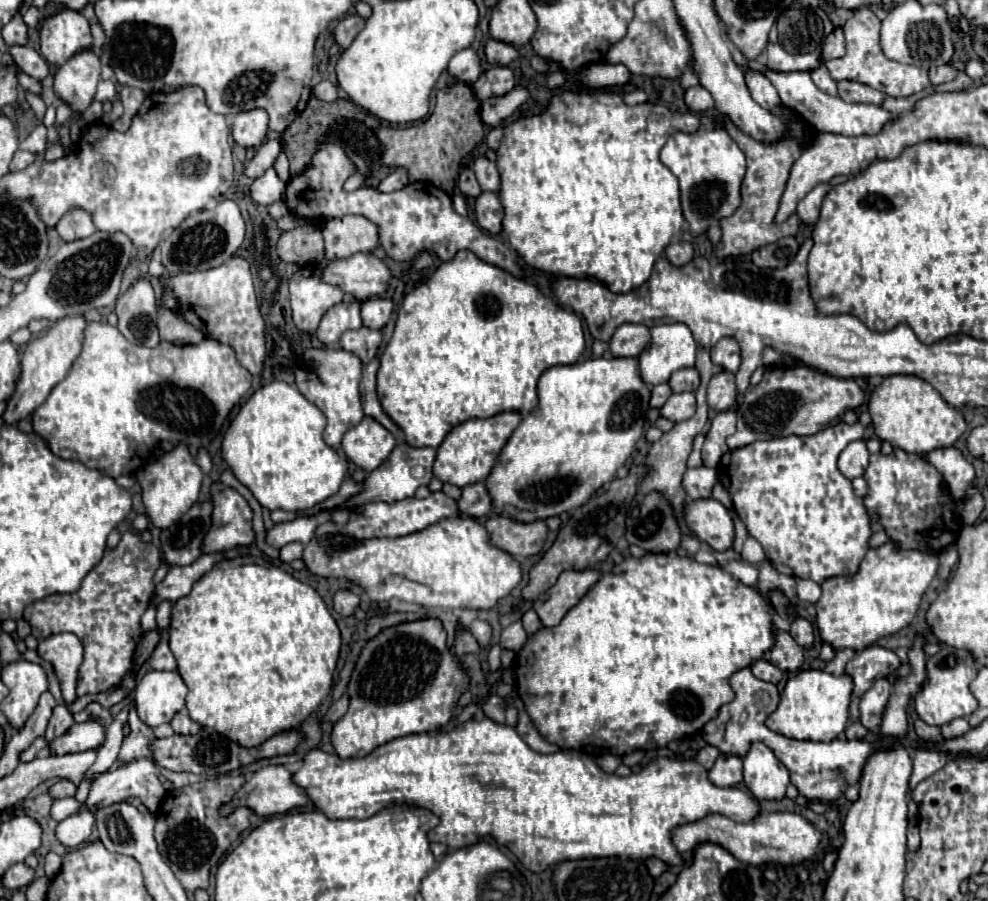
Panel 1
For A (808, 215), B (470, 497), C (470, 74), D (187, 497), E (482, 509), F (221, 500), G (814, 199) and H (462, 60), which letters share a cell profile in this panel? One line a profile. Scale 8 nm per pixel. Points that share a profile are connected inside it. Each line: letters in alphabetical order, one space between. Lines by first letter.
A G
B E
C H
D
F

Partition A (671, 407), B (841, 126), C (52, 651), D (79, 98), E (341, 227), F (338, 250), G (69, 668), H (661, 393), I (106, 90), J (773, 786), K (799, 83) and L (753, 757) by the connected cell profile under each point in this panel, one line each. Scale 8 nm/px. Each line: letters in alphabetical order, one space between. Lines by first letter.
A
B K
C G
D
E F
H
I
J L

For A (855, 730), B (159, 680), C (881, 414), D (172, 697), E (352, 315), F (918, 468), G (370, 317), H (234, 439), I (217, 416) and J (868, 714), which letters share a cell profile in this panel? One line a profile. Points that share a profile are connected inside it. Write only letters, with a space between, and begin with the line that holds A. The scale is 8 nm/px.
A
B D
C
E
F
G
H
I
J

